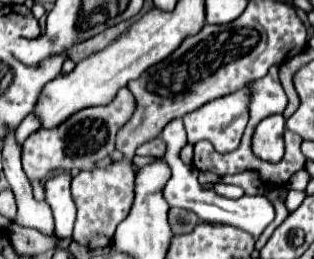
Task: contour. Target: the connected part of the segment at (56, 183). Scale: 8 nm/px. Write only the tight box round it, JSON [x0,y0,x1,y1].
[45,174,75,238]

